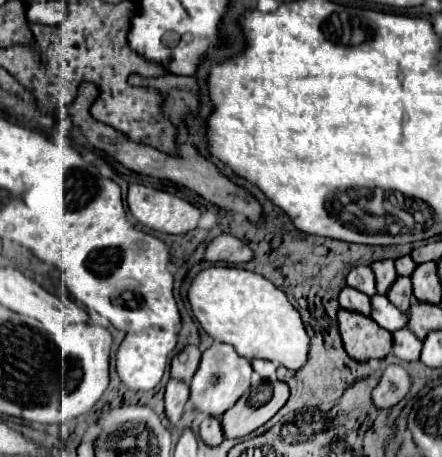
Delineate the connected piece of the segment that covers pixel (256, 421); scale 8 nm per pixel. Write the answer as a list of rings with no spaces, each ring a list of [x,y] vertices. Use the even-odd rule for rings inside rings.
[[[276,381],[272,385],[272,399],[262,405],[262,407],[250,407],[248,397],[240,397],[240,401],[228,409],[228,413],[224,413],[222,417],[222,431],[228,439],[238,439],[238,437],[246,437],[252,431],[256,431],[258,427],[262,427],[266,421],[270,421],[288,401],[290,391],[288,385],[284,385],[282,381]]]

